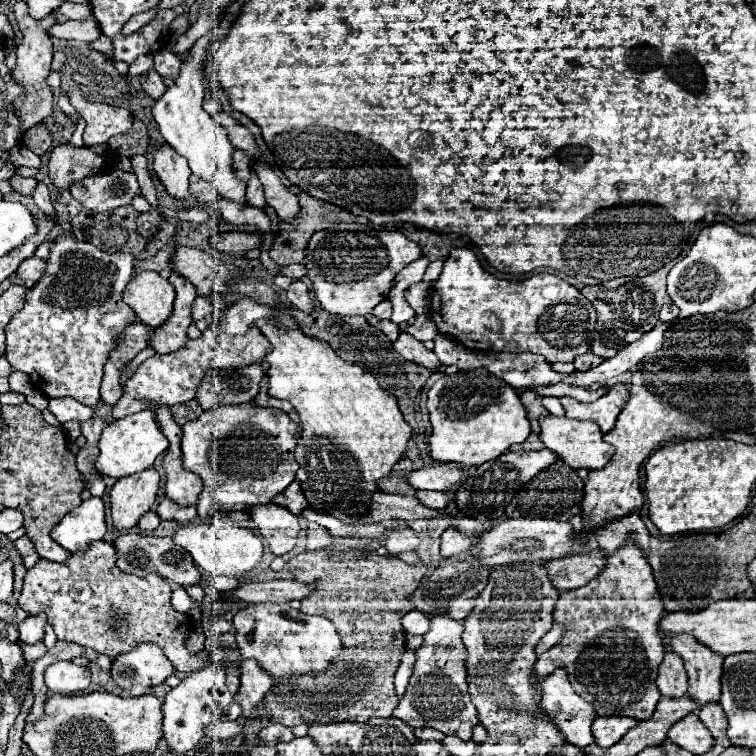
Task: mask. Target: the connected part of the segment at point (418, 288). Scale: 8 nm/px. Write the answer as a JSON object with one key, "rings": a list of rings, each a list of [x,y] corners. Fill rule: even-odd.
{"rings":[[[420,281],[420,283],[414,283],[406,289],[406,301],[408,305],[420,315],[426,311],[426,305],[430,301],[430,285]]]}

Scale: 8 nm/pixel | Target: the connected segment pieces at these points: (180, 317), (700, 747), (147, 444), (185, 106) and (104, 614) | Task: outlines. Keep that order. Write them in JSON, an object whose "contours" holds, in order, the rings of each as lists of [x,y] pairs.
{"contours":[[[[170,251],[170,277],[172,285],[176,287],[176,301],[174,301],[174,313],[170,319],[154,331],[154,337],[150,339],[150,345],[156,349],[156,353],[172,353],[186,345],[188,335],[186,329],[192,323],[192,303],[198,297],[192,283],[186,279],[180,279],[176,271],[172,271],[172,251]]],[[[690,713],[684,719],[680,719],[668,731],[668,739],[678,747],[690,751],[692,755],[702,755],[712,749],[712,735],[708,735],[708,727],[700,723],[696,713]]],[[[144,409],[140,413],[132,413],[122,419],[114,419],[108,423],[100,435],[100,457],[96,459],[96,469],[108,477],[120,479],[124,475],[140,473],[154,463],[154,459],[168,449],[168,439],[162,435],[160,425],[156,425],[152,409]]],[[[210,31],[208,35],[200,37],[194,47],[190,49],[192,57],[188,63],[182,63],[180,75],[174,81],[172,87],[166,89],[166,93],[154,103],[152,115],[160,127],[160,133],[164,141],[182,157],[188,159],[188,165],[192,169],[192,175],[196,179],[212,183],[220,195],[228,201],[248,205],[246,201],[246,183],[236,177],[234,163],[232,163],[232,151],[236,149],[232,141],[228,139],[228,131],[218,125],[216,121],[210,119],[210,115],[202,109],[202,99],[204,99],[204,77],[202,77],[202,67],[206,63],[206,53],[210,43],[216,39],[216,33]]],[[[96,541],[86,553],[74,553],[66,563],[40,559],[24,577],[18,605],[28,615],[46,613],[58,639],[90,647],[110,659],[132,651],[140,643],[154,643],[166,653],[176,671],[194,673],[206,665],[210,653],[208,649],[192,653],[186,647],[194,621],[170,605],[170,595],[172,589],[164,577],[156,573],[146,577],[122,573],[116,567],[114,545]]]]}

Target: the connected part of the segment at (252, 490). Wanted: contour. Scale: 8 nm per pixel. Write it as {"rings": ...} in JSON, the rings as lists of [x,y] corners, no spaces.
{"rings":[[[244,403],[244,405],[220,405],[220,407],[214,407],[210,411],[204,411],[196,421],[190,421],[182,427],[182,465],[184,469],[196,473],[202,483],[204,483],[204,491],[200,493],[200,501],[196,505],[198,509],[198,515],[200,519],[210,519],[212,515],[228,515],[232,511],[246,511],[250,507],[256,507],[256,505],[264,505],[264,503],[272,503],[272,499],[276,495],[280,495],[292,481],[294,481],[294,475],[298,471],[298,463],[294,459],[294,447],[296,447],[296,441],[300,437],[300,425],[294,423],[284,411],[280,409],[272,409],[272,407],[258,407],[254,403]]]}

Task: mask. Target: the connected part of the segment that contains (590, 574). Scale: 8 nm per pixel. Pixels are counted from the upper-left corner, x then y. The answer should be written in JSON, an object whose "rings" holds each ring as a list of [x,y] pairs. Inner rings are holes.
{"rings":[[[600,549],[588,551],[588,553],[578,553],[578,555],[568,555],[562,559],[552,559],[544,561],[542,567],[546,569],[548,577],[552,579],[552,585],[558,591],[570,591],[586,585],[590,579],[594,579],[600,569],[606,563],[606,555]]]}

